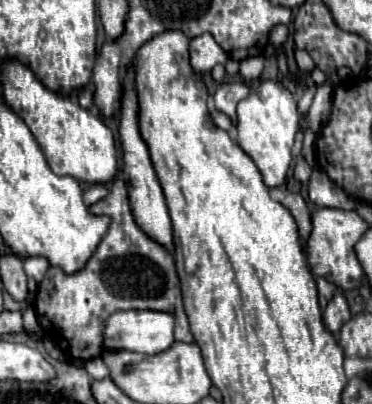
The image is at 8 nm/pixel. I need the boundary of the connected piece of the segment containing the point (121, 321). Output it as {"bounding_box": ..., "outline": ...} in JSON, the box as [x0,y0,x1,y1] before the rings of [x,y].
{"bounding_box":[102,310,174,354],"outline":[[[128,310],[128,312],[114,312],[106,318],[102,340],[106,350],[130,350],[138,354],[158,354],[172,346],[174,342],[174,318],[172,314],[152,312],[152,310]]]}

